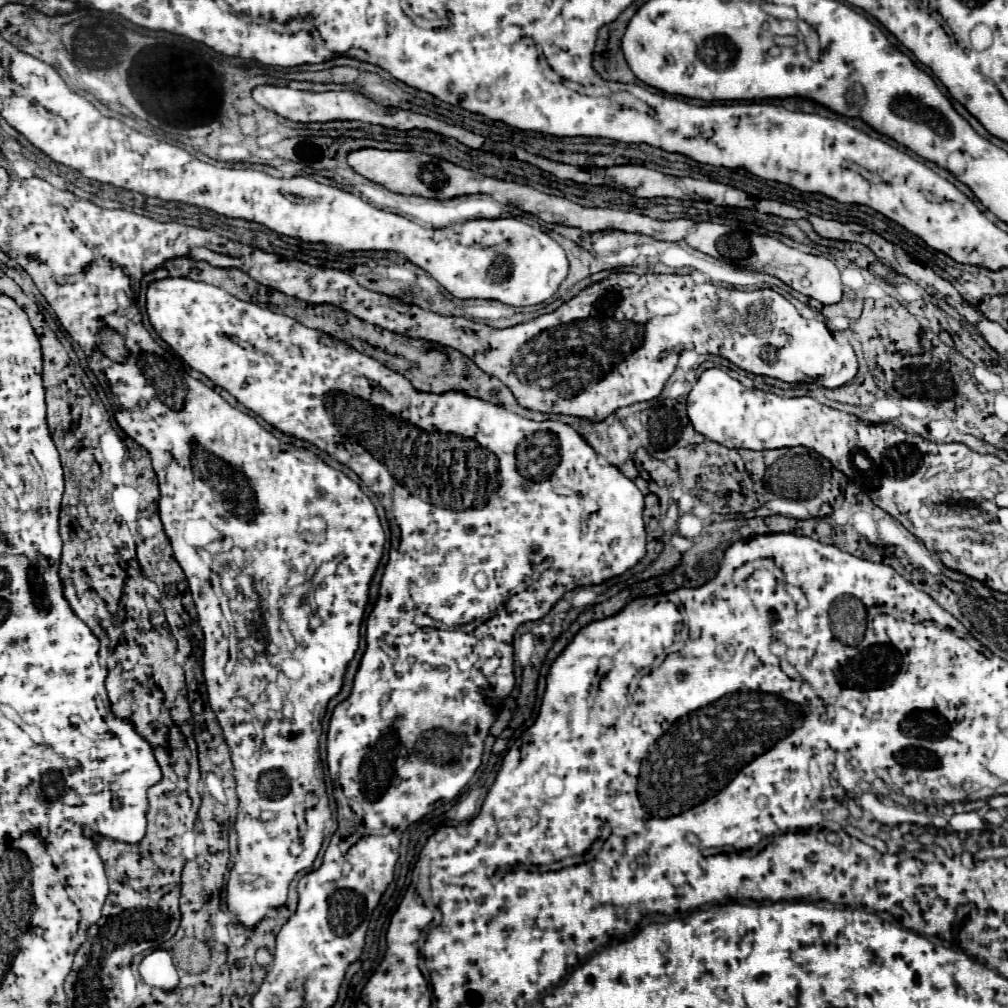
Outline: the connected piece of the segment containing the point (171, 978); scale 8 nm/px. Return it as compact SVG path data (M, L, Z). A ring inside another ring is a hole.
M156 949L140 963L140 975L144 983L160 989L174 989L178 985L178 971L172 955L164 949Z

